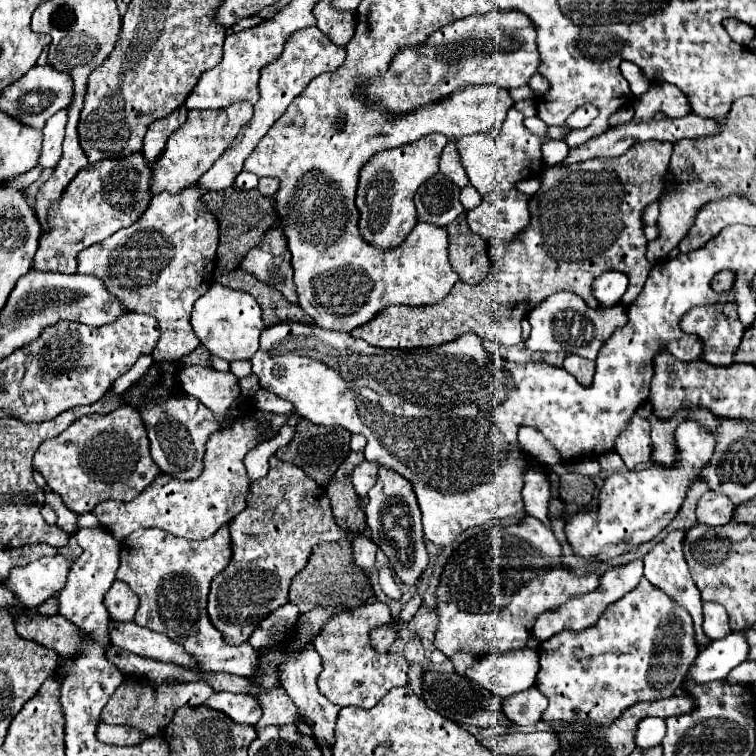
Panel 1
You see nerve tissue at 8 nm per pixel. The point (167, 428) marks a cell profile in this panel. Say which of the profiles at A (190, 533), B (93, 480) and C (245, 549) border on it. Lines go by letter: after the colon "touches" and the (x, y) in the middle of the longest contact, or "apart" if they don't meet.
A: touches (202, 461)
B: touches (149, 442)
C: apart

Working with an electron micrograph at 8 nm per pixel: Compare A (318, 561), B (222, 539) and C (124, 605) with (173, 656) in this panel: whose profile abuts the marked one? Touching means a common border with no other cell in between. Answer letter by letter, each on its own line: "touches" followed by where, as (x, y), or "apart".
A: apart
B: touches (171, 640)
C: touches (121, 621)

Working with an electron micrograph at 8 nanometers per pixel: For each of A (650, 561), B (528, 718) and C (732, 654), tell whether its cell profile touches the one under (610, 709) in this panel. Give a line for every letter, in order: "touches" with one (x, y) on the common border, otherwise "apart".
A: touches (677, 604)
B: touches (545, 698)
C: touches (691, 665)

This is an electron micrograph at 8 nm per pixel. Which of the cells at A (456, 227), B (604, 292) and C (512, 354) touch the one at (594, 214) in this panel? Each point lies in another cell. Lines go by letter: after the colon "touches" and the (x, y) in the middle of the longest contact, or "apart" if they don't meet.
A: touches (486, 276)
B: touches (608, 270)
C: touches (517, 348)

